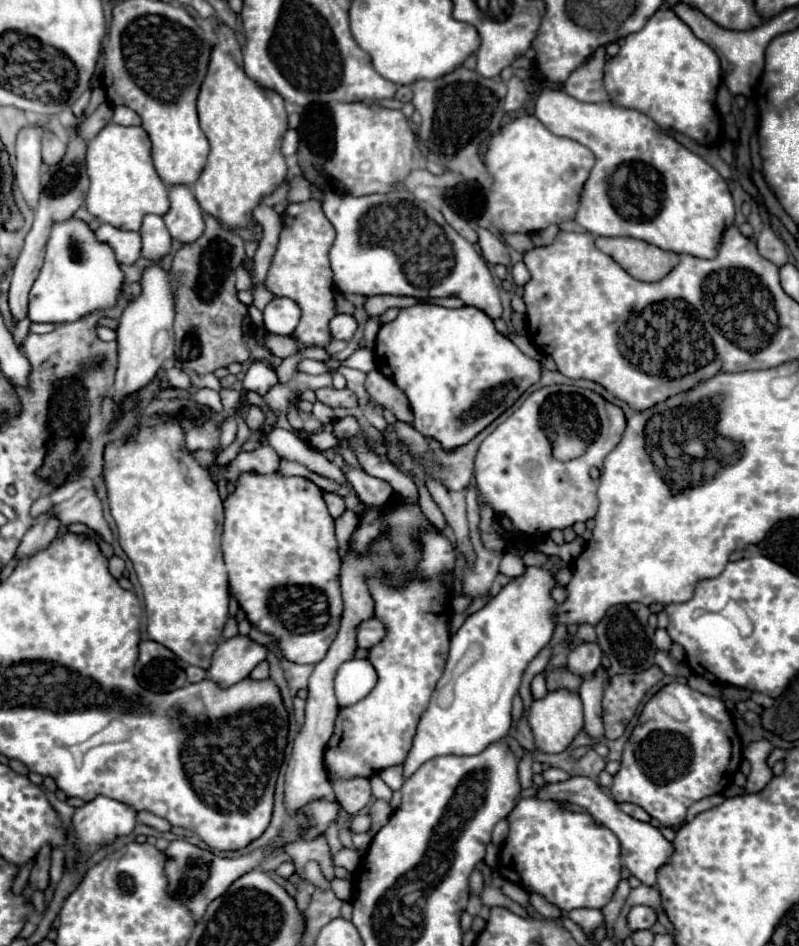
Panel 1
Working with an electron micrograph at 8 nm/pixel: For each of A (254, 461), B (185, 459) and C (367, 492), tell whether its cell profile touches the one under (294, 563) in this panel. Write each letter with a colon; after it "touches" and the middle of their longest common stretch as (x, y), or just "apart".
A: touches (255, 474)
B: touches (222, 550)
C: apart

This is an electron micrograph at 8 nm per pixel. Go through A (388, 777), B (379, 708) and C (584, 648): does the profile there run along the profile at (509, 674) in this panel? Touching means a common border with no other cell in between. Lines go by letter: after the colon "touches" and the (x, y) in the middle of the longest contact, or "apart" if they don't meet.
A: touches (402, 771)
B: touches (429, 700)
C: apart

